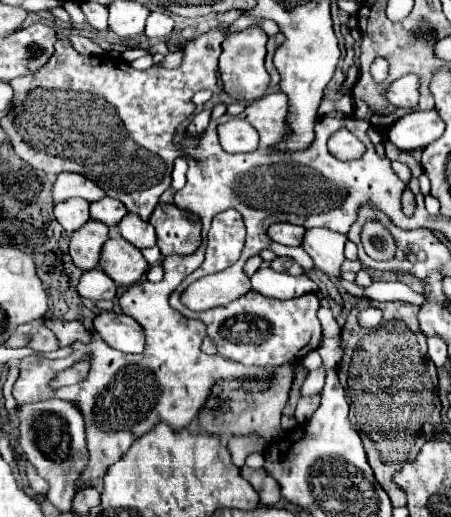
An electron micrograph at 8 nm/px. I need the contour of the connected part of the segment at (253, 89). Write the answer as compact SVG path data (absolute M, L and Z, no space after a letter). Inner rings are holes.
M253 26L247 30L241 30L223 42L223 52L219 56L219 74L223 80L223 90L235 98L235 100L257 100L267 94L267 70L263 66L265 60L265 44L267 44L267 34Z

